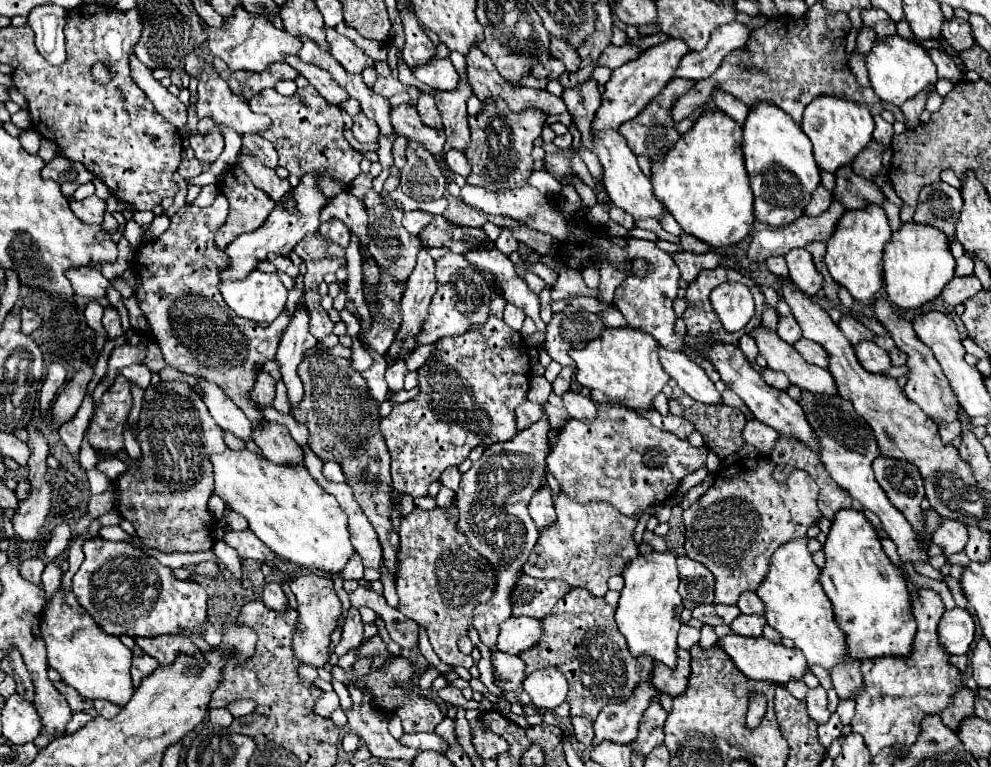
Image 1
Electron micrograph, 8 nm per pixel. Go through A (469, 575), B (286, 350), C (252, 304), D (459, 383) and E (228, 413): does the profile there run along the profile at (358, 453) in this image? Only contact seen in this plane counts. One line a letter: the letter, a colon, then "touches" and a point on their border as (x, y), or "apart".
A: touches (397, 554)
B: touches (302, 384)
C: apart
D: touches (385, 446)
E: apart

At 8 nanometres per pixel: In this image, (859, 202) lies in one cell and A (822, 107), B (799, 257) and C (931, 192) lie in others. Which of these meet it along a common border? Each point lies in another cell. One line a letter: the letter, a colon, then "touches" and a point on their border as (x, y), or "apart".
A: touches (841, 167)
B: apart
C: apart

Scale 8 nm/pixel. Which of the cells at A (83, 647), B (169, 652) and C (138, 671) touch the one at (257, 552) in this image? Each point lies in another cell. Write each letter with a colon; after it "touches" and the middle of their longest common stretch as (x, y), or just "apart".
A: apart
B: apart
C: apart

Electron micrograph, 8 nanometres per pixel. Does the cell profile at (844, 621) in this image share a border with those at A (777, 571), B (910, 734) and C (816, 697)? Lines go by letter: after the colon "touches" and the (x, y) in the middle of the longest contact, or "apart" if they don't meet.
A: touches (833, 612)
B: touches (894, 655)
C: apart

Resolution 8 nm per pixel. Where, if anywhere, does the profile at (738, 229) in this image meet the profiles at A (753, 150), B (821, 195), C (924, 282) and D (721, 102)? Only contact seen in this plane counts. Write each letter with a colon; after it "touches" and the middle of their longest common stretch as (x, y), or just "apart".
A: touches (747, 173)
B: apart
C: apart
D: touches (729, 116)

